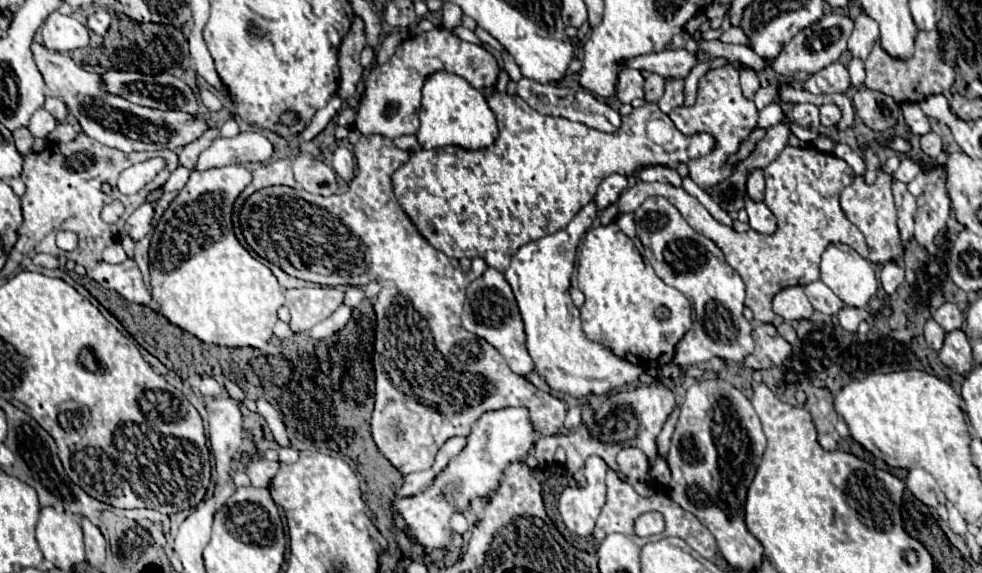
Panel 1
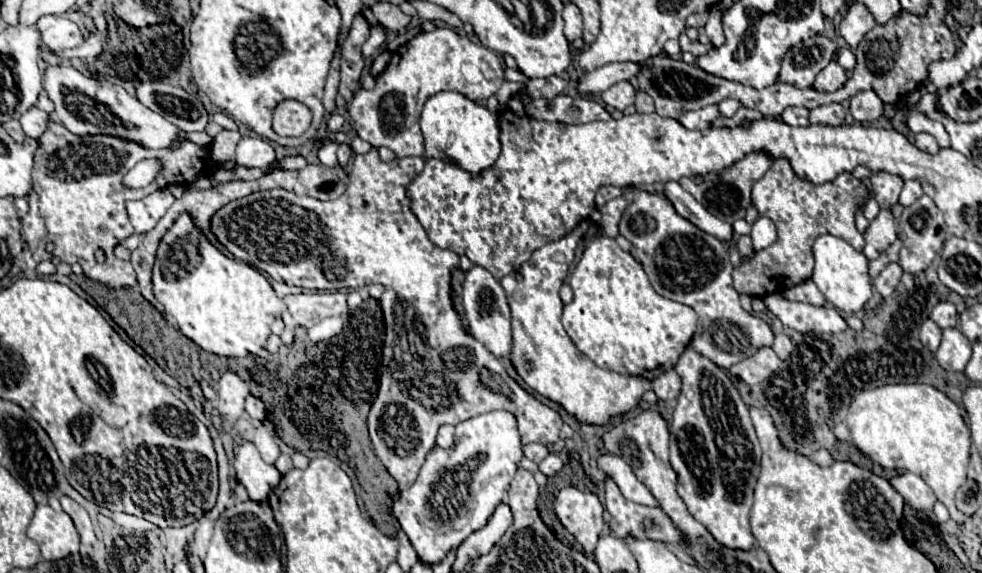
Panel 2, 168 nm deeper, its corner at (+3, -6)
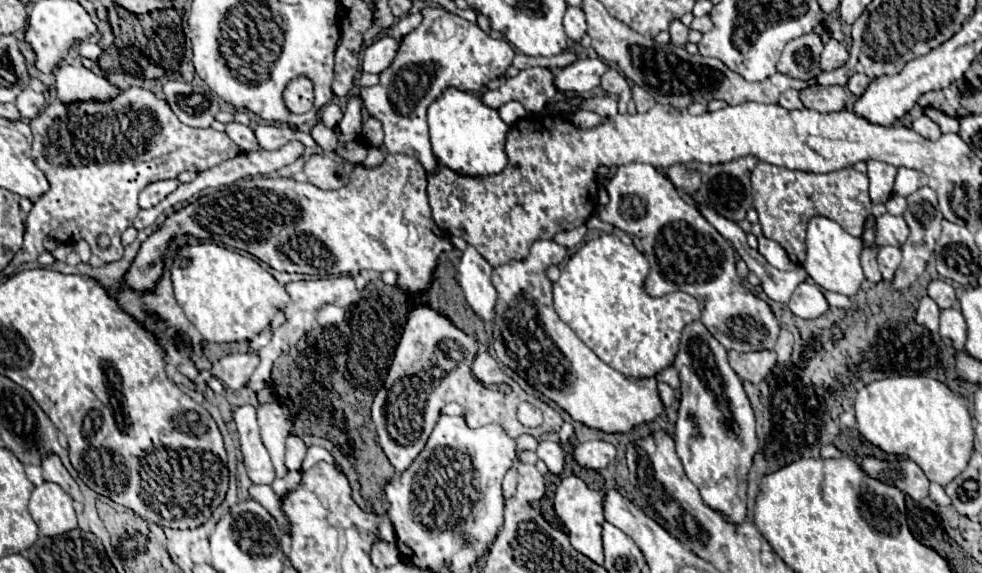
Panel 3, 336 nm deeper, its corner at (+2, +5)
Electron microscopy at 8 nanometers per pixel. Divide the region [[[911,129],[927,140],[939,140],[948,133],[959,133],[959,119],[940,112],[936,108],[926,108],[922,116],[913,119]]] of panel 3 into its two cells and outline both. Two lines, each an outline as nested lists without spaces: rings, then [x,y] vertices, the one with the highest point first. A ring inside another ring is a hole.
[[[926,108],[923,114],[926,114],[933,122],[938,124],[943,135],[948,133],[959,133],[959,119],[948,116],[936,108]]]
[[[922,114],[918,119],[913,119],[911,129],[927,140],[939,140],[943,135],[938,124],[933,122],[926,114]]]

